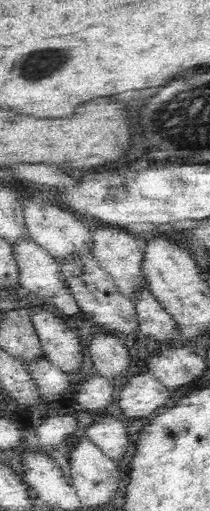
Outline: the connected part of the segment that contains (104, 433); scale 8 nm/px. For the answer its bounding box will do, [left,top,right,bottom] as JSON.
[87,415,132,464]

